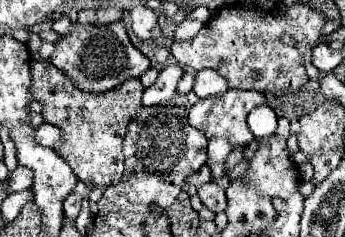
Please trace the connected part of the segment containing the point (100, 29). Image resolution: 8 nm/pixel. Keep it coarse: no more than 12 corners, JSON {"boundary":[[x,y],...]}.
{"boundary":[[122,21],[72,23],[50,61],[82,91],[150,67]]}

